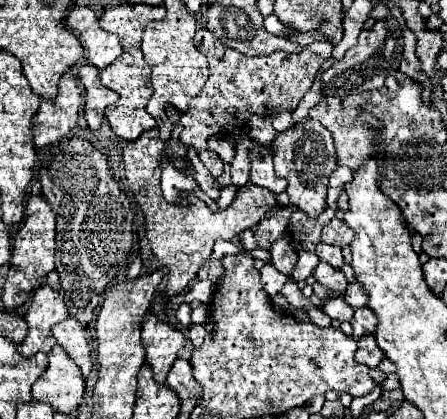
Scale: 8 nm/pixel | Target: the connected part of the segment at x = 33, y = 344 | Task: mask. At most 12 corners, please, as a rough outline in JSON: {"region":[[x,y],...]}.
{"region":[[37,288],[19,354],[49,354],[51,326],[69,314],[61,292]]}

